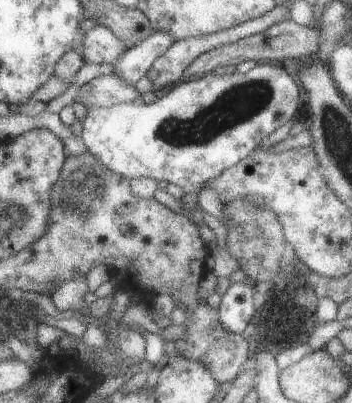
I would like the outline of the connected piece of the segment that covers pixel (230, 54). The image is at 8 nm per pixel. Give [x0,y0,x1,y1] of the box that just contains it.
[181,20,320,80]

